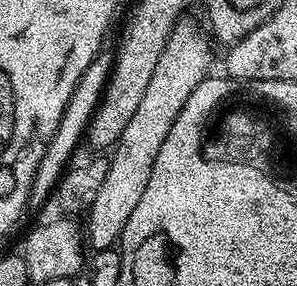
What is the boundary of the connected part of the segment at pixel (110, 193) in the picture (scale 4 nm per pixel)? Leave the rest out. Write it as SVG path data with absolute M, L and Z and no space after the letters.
M187 19L176 22L166 47L162 47L158 63L154 63L154 75L150 75L150 83L126 131L122 131L111 150L106 180L86 214L86 241L89 246L92 244L93 250L111 249L119 242L126 227L126 219L130 219L134 207L138 207L138 199L142 199L142 191L146 191L150 171L154 171L154 159L158 159L158 150L162 148L166 135L170 135L170 127L174 127L178 111L186 107L186 99L194 95L194 87L198 87L198 83L210 75L211 69L208 68L212 65L213 42L201 26L200 29Z

